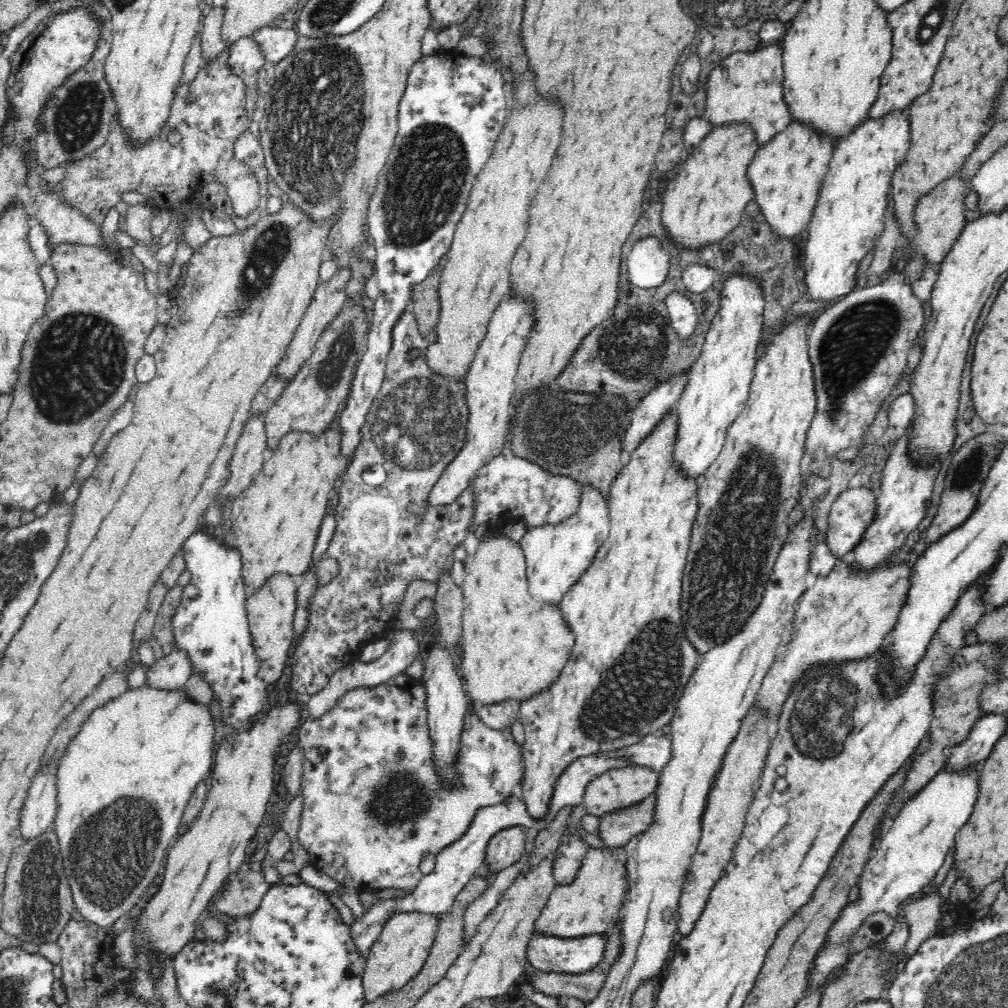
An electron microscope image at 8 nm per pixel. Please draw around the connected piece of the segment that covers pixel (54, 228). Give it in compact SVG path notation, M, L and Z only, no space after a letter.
M36 161L32 166L30 182L32 196L37 199L37 220L46 234L46 247L48 254L62 243L76 244L100 244L106 246L101 241L100 225L85 220L70 208L68 204L60 204L56 197L48 196L44 193L48 184L41 178L41 169Z

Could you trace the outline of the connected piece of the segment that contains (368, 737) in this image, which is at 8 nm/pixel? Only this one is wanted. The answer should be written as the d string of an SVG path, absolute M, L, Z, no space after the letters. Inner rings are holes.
M405 673L396 674L384 682L378 682L374 686L354 686L340 694L320 715L311 715L310 718L301 720L295 733L299 737L299 742L304 747L303 762L303 813L301 825L299 828L300 843L308 850L310 854L309 867L319 870L321 874L326 874L331 880L337 881L342 886L356 889L358 892L376 892L382 889L394 890L413 890L421 880L419 863L425 853L436 855L443 847L464 834L465 828L468 828L470 818L474 816L476 808L480 806L492 806L500 804L508 798L511 792L518 792L517 787L523 770L520 747L514 743L511 730L492 730L483 722L480 722L478 715L466 716L466 728L463 730L463 752L459 758L459 770L463 773L463 789L456 793L437 792L435 778L432 774L432 765L429 764L430 758L430 737L428 736L427 708L425 703L424 685ZM398 750L405 751L405 757L402 761L396 759L395 753Z

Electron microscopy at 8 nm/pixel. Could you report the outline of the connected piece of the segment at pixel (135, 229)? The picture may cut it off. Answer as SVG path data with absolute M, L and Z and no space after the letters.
M132 205L128 208L127 232L135 244L147 246L151 252L156 252L160 246L160 237L152 235L152 219L150 205Z

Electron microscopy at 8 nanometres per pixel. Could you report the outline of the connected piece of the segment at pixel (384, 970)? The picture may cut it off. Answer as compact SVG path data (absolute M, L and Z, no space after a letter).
M411 911L392 918L364 957L364 972L361 975L364 1004L395 997L415 981L423 972L424 963L430 956L437 935L440 918Z

